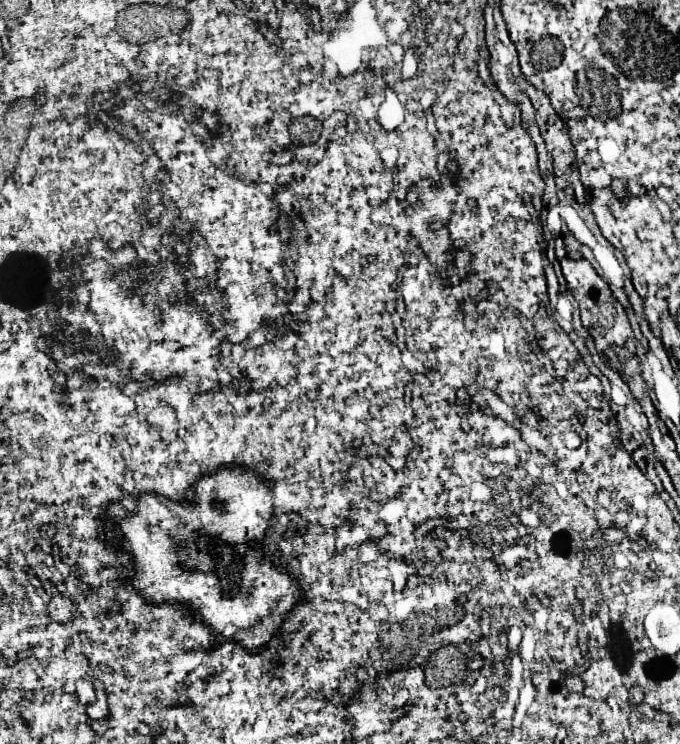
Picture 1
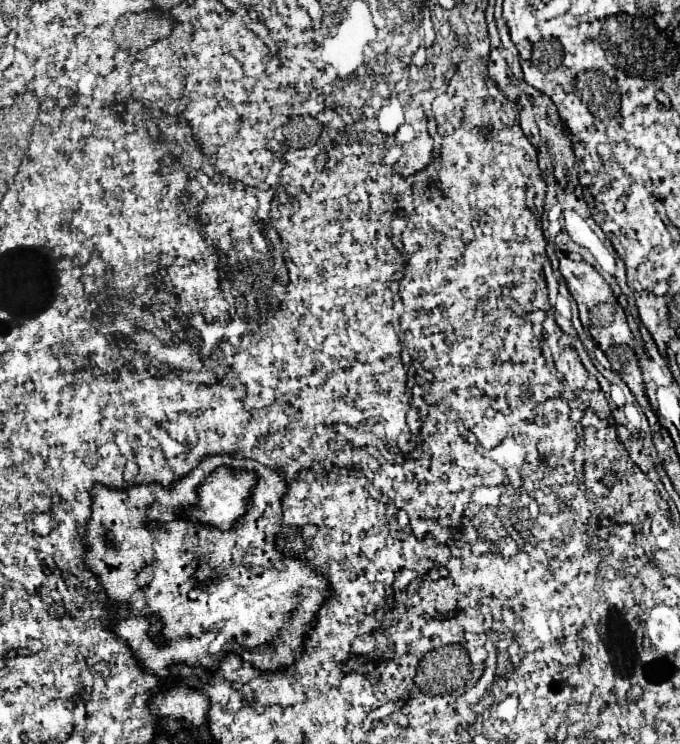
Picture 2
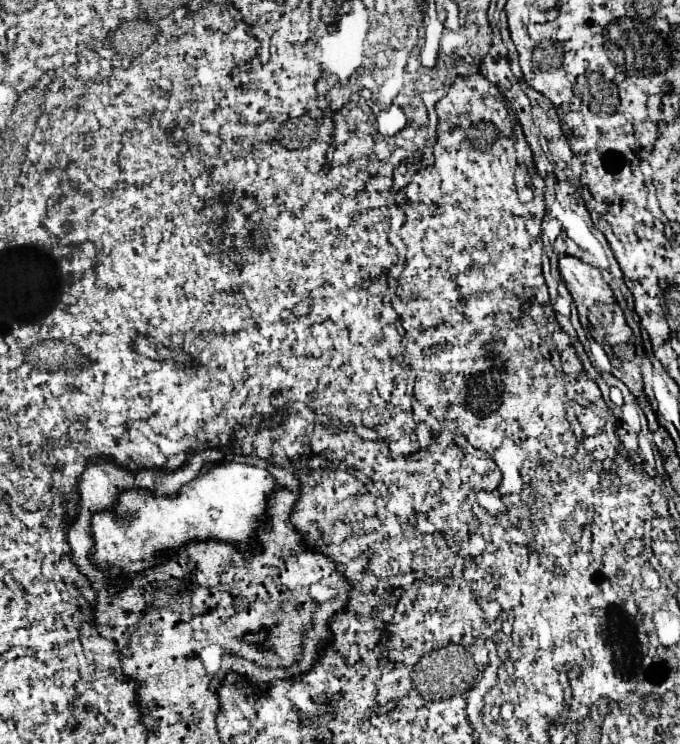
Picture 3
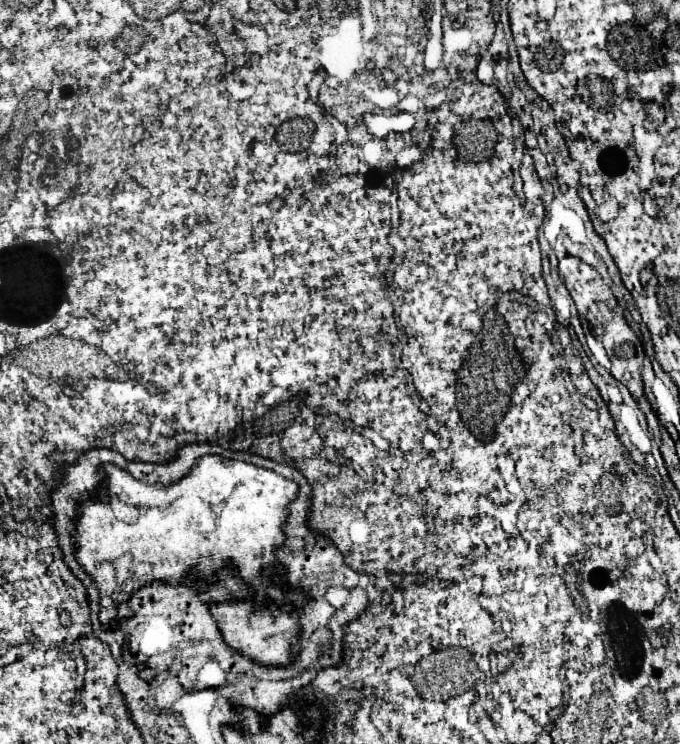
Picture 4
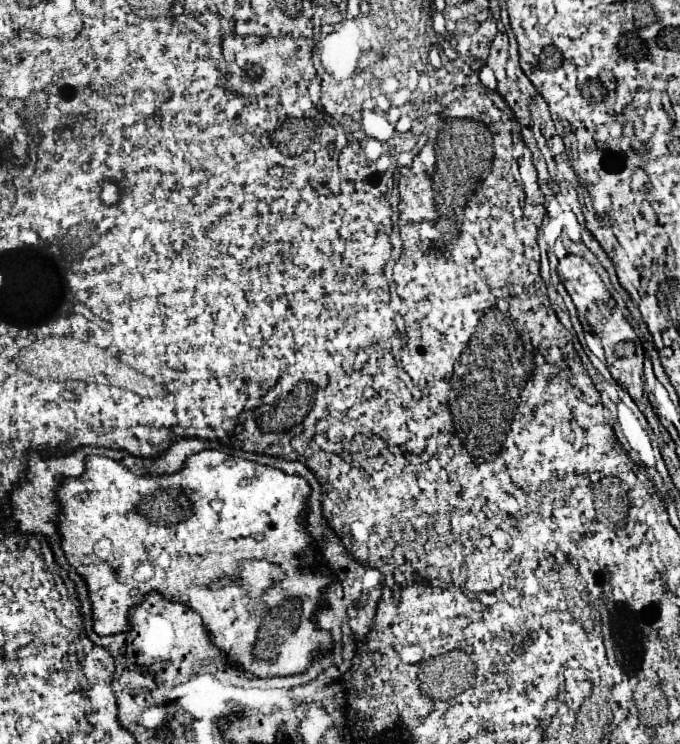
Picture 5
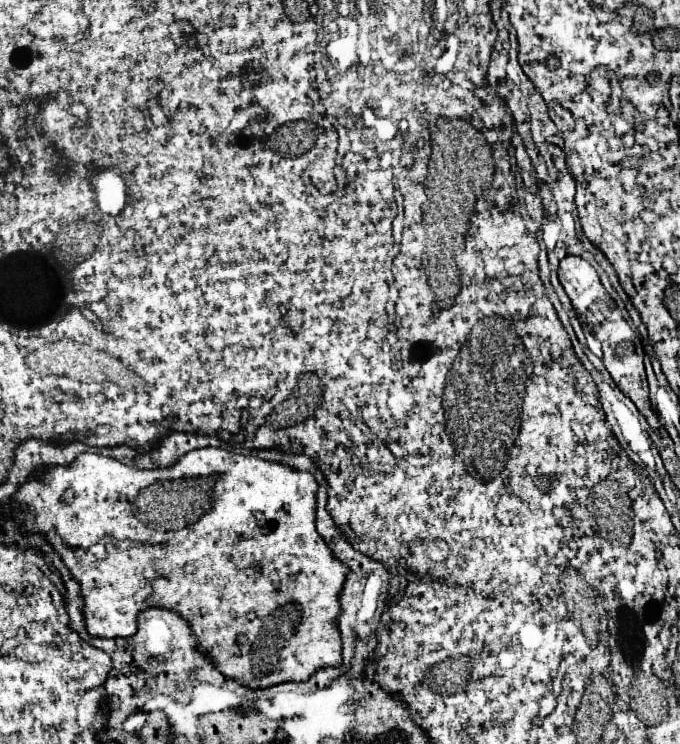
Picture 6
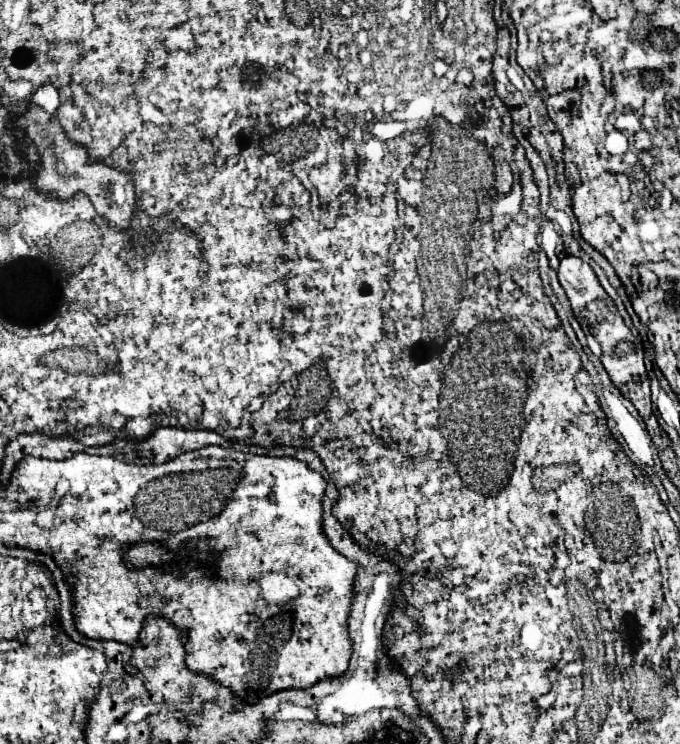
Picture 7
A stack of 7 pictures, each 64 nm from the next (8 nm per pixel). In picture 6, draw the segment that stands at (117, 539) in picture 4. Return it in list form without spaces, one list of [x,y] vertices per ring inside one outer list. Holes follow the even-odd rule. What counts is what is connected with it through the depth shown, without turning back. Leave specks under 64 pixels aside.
[[[200,448],[184,454],[174,466],[170,468],[156,468],[156,470],[138,470],[132,466],[126,466],[114,458],[98,456],[98,454],[80,454],[72,466],[48,466],[44,472],[30,478],[24,486],[20,486],[18,494],[14,496],[18,504],[16,518],[22,522],[22,532],[44,532],[48,542],[58,550],[64,564],[70,568],[72,576],[82,586],[84,596],[84,616],[86,616],[86,628],[90,636],[98,638],[128,638],[136,632],[136,618],[142,610],[152,606],[164,606],[178,614],[182,614],[194,634],[198,636],[198,646],[202,652],[206,652],[216,668],[230,678],[236,678],[240,684],[250,688],[264,688],[288,680],[304,682],[308,680],[318,668],[324,666],[338,666],[342,662],[342,642],[338,634],[338,616],[340,616],[340,604],[338,594],[342,590],[342,582],[346,574],[350,572],[340,560],[336,560],[330,552],[330,548],[320,540],[314,518],[316,518],[316,490],[318,484],[312,474],[308,472],[296,472],[284,464],[266,462],[254,456],[242,456],[232,454],[222,448]],[[142,492],[146,492],[146,516],[142,514],[144,502]],[[102,538],[114,538],[112,544],[108,544],[108,558],[96,558],[90,548],[100,542]]]

